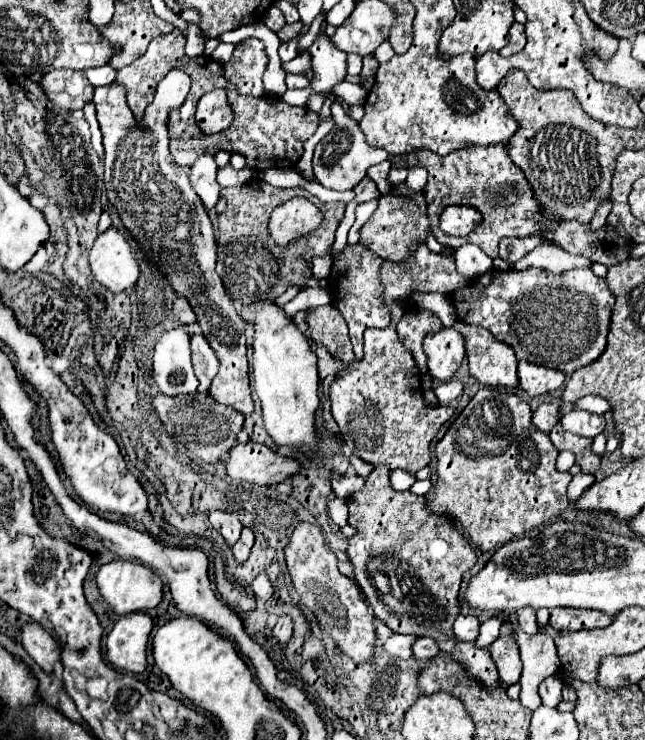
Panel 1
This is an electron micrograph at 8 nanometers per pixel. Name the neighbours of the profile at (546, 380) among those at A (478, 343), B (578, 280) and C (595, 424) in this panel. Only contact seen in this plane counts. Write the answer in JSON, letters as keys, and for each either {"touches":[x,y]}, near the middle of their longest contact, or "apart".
{"A":{"touches":[517,374]},"B":{"touches":[543,365]},"C":"apart"}

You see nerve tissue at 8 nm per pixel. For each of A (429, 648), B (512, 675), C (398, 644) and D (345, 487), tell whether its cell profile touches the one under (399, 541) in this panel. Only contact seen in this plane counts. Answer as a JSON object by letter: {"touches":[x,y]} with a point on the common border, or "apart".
{"A":{"touches":[432,639]},"B":{"touches":[495,666]},"C":{"touches":[405,633]},"D":{"touches":[356,491]}}

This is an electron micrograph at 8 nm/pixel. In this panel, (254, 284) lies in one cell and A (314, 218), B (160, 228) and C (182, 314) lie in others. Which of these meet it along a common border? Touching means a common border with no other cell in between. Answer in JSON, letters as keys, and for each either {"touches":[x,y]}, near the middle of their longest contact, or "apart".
{"A":{"touches":[301,237]},"B":{"touches":[216,270]},"C":"apart"}

